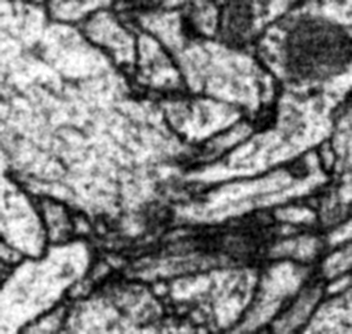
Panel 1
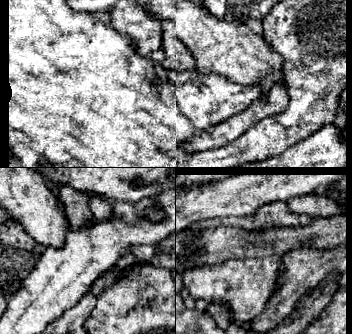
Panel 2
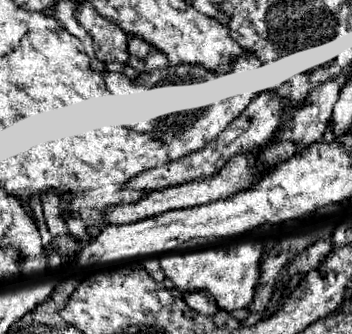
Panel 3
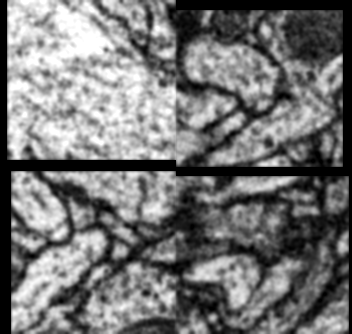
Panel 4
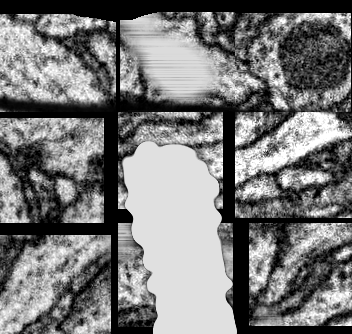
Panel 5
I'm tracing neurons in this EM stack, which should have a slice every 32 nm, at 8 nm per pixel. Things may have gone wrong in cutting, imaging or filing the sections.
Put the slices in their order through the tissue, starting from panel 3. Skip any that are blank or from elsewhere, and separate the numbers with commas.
3, 5, 2, 1, 4

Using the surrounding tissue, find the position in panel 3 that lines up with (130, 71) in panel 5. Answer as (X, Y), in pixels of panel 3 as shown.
(113, 41)

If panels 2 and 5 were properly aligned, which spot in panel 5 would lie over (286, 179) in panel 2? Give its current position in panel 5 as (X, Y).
(275, 151)

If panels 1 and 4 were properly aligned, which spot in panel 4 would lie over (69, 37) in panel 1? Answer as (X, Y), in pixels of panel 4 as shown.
(82, 8)

